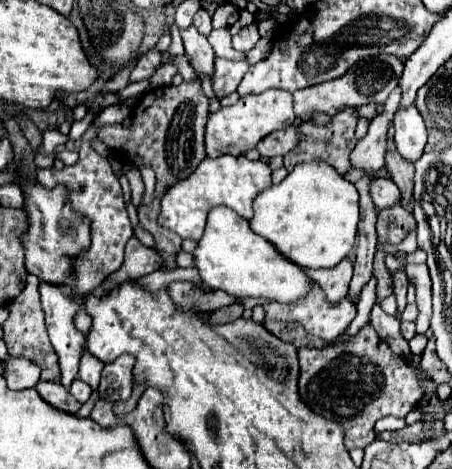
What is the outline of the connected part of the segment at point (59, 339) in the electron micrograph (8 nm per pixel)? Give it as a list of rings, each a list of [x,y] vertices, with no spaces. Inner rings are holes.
[[[40,284],[40,296],[42,296],[42,308],[46,314],[46,328],[48,328],[48,336],[50,342],[60,358],[60,372],[62,372],[62,386],[70,386],[72,380],[78,376],[78,364],[80,358],[84,354],[84,346],[86,346],[86,336],[82,332],[78,332],[74,328],[74,314],[80,310],[82,306],[82,296],[76,296],[74,300],[66,294],[66,290],[50,286],[50,284]]]

